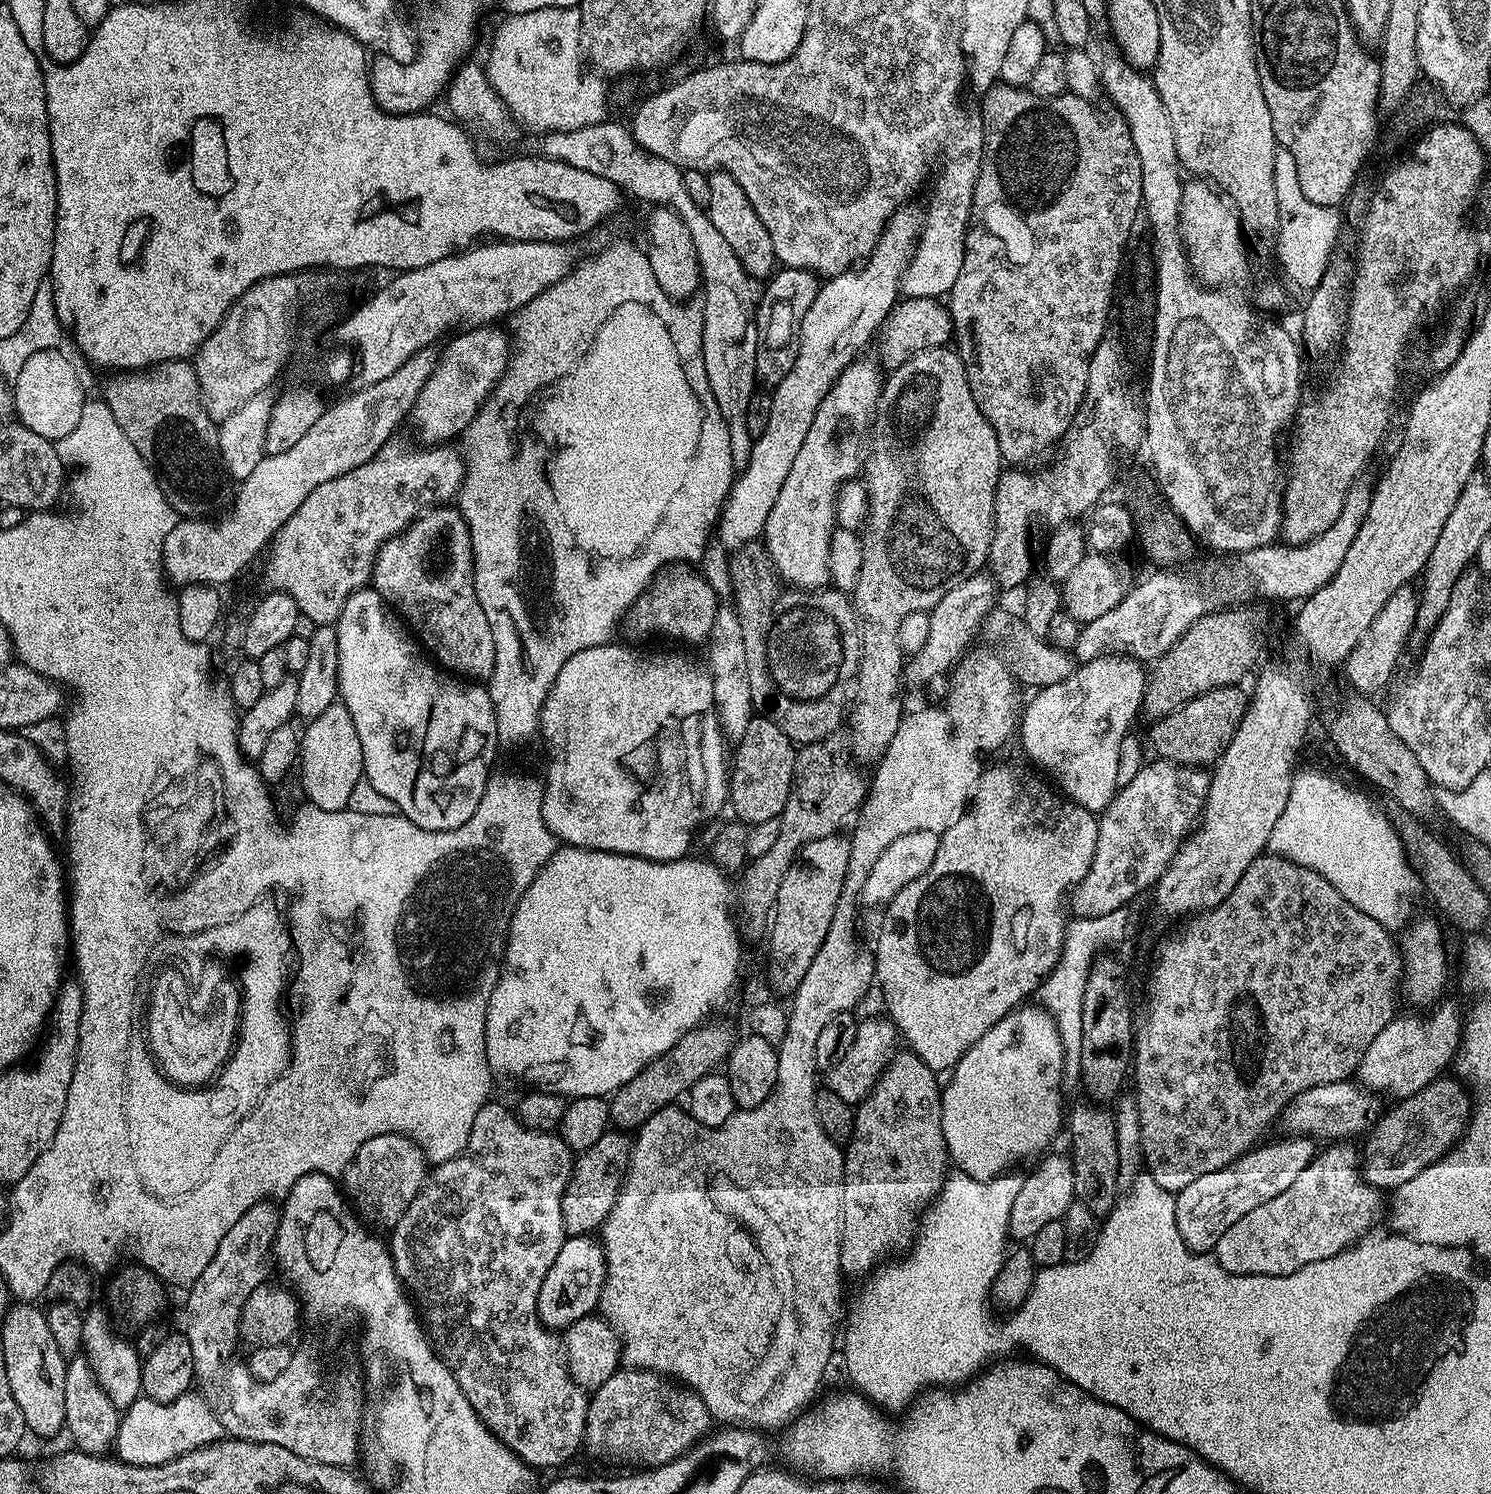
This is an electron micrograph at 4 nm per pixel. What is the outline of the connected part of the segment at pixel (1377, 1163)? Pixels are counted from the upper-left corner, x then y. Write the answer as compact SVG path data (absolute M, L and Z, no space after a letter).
M1441 1076L1434 1082L1428 1083L1422 1090L1408 1096L1407 1099L1395 1103L1392 1106L1394 1108L1390 1111L1387 1109L1367 1133L1363 1141L1364 1148L1362 1147L1362 1171L1364 1181L1369 1186L1381 1190L1398 1189L1406 1182L1410 1182L1414 1174L1422 1174L1426 1166L1438 1162L1451 1148L1456 1147L1461 1136L1467 1131L1467 1125L1471 1119L1472 1098L1467 1087L1459 1079L1450 1078Z

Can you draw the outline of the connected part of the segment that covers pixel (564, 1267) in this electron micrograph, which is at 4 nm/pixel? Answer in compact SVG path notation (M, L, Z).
M591 1235L568 1236L562 1250L558 1250L558 1258L554 1258L554 1266L550 1266L546 1278L542 1278L542 1290L538 1290L540 1321L550 1329L563 1330L578 1322L578 1318L593 1315L604 1289L607 1269L604 1246L599 1239Z

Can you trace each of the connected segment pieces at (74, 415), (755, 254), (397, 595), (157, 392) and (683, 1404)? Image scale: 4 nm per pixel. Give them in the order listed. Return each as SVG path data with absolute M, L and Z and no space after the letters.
M59 347L38 350L23 363L18 378L11 381L15 419L34 430L34 434L42 434L42 438L53 442L66 438L66 434L78 426L78 418L82 418L86 403L84 384L75 366L61 352Z
M713 171L709 175L710 202L706 209L715 229L726 238L727 245L734 250L734 255L742 264L751 279L767 279L777 271L778 261L774 254L774 241L770 238L770 230L762 226L762 218L758 218L758 210L750 206L750 198L746 198L746 190L738 186L738 182L729 172Z
M459 507L429 508L400 535L386 541L376 555L370 584L415 633L437 665L472 682L490 679L494 670L494 638L474 590L470 530Z
M174 360L113 376L116 377L105 386L102 399L110 406L110 414L114 414L126 438L134 442L134 450L138 450L138 454L142 454L144 461L152 468L162 494L166 494L166 502L170 502L177 517L208 518L227 509L234 492L231 487L228 489L229 481L220 462L220 430L217 421L212 420L204 409L195 367L188 360Z
M621 1367L591 1393L582 1441L596 1456L641 1460L641 1465L669 1464L696 1447L713 1431L714 1421L702 1398L687 1386L672 1389L658 1372Z

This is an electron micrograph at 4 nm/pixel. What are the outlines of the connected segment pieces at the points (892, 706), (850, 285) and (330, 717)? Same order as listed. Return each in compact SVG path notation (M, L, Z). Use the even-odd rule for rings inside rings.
M951 347L922 350L922 354L914 354L914 358L902 362L902 366L893 368L887 373L884 388L880 392L880 404L876 407L876 414L872 422L870 443L867 445L866 455L862 461L863 482L868 491L868 521L865 522L860 536L862 570L858 574L856 588L850 593L852 605L856 607L856 618L860 622L860 665L854 681L854 703L850 708L850 720L852 716L850 751L857 761L879 761L884 751L890 746L890 738L894 738L902 719L900 680L902 684L906 676L906 657L898 640L898 630L902 630L902 620L906 618L906 614L928 612L938 602L942 602L942 598L946 598L946 594L950 594L950 590L954 590L954 586L966 582L985 567L992 541L994 494L1001 471L1002 461L998 450L998 438L994 434L990 422L986 422L978 402L974 402L974 394L970 390L964 363L960 361L959 355Z
M913 202L905 203L896 209L894 215L884 225L882 234L874 246L874 250L859 266L849 268L848 271L837 276L825 279L821 283L814 303L810 310L806 310L806 318L802 318L800 331L800 345L798 358L794 358L794 366L782 382L778 382L770 392L770 422L766 422L766 430L752 442L752 453L746 466L739 469L738 475L732 481L732 488L728 492L722 509L722 519L718 524L718 540L728 547L728 550L743 548L745 544L759 541L764 535L766 518L770 518L770 509L774 506L778 494L782 491L783 484L790 474L790 466L798 454L802 442L810 430L810 422L814 422L814 414L818 414L818 406L822 406L822 398L834 386L836 379L865 351L868 343L873 343L874 337L884 327L884 319L896 305L902 292L904 272L908 268L912 255L916 252L916 244L920 240L920 231L924 229L925 209Z
M337 702L326 706L306 727L300 741L298 774L300 772L300 784L308 795L307 803L330 814L343 813L364 776L362 742L358 742L358 730L354 730L354 718L350 718L350 710L346 710L344 704Z

